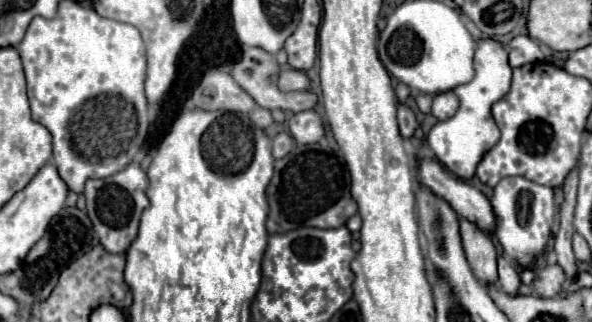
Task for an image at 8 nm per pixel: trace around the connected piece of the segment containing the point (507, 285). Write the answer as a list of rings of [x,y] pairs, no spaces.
[[[499,255],[499,259],[497,259],[497,281],[501,283],[499,287],[505,293],[509,293],[509,295],[517,293],[517,289],[521,285],[521,279],[519,279],[517,269],[503,255]]]

